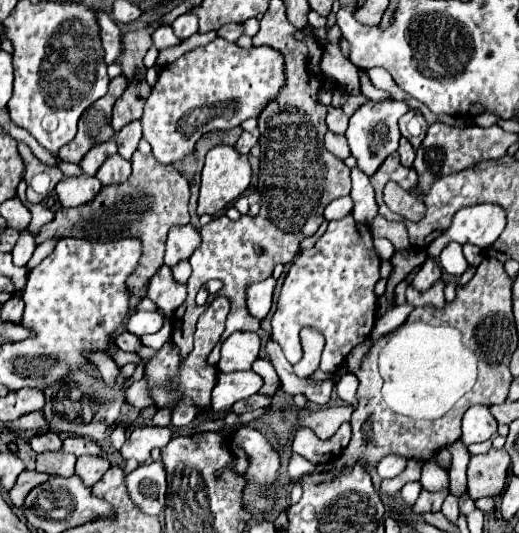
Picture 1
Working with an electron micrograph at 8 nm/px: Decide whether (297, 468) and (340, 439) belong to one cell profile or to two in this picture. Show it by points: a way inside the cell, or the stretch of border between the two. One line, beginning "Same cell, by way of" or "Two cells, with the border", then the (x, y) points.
Two cells, with the border (293, 452), (300, 454), (303, 458), (309, 460), (311, 464), (320, 467)

